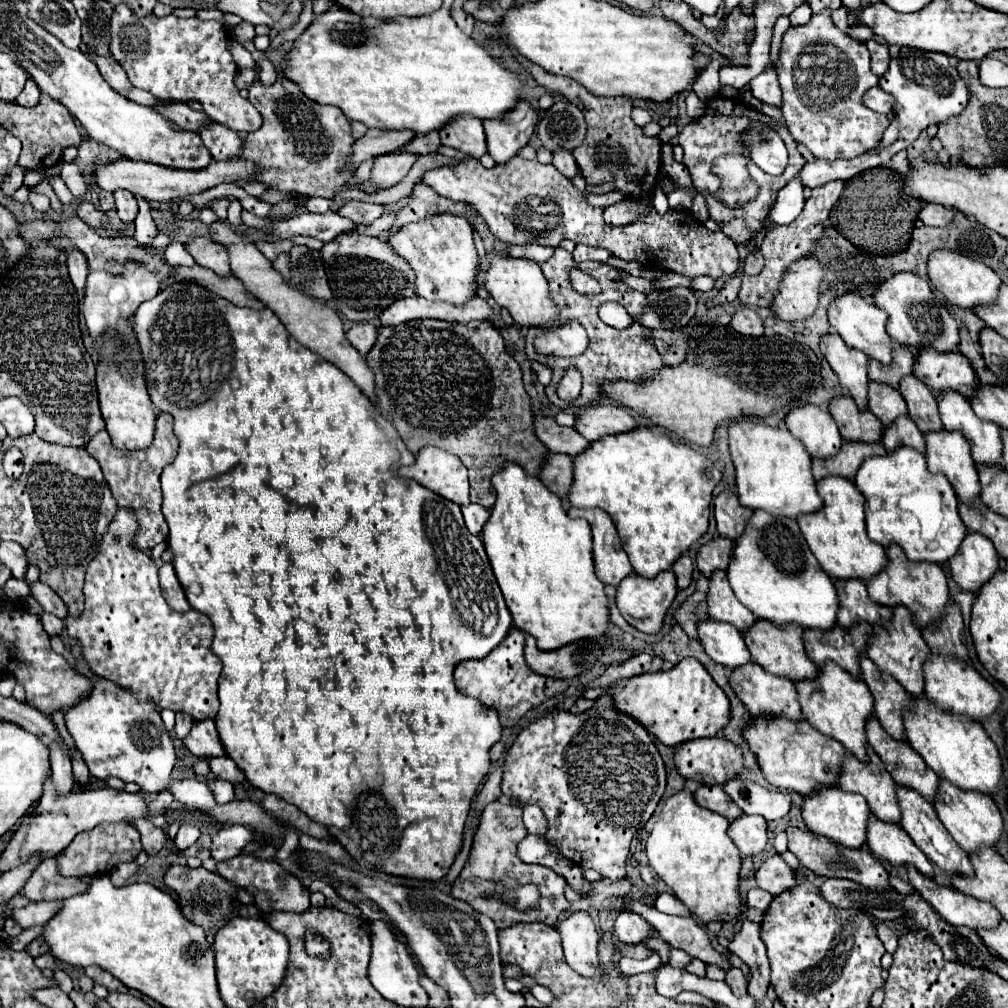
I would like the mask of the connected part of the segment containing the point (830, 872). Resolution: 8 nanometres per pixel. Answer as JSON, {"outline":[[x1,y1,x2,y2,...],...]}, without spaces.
{"outline":[[788,828,788,850,800,860,800,864,808,870,812,870,816,876,824,878,850,878,856,880,868,888,876,886,888,886,888,872,880,864,876,856,872,856,868,850,862,848,848,848,842,844,832,844,832,840,818,836,814,832,802,832,798,828]]}

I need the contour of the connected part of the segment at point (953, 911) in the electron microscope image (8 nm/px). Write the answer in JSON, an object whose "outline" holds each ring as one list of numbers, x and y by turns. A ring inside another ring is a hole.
{"outline":[[908,868,910,884,920,892,920,896,952,926,966,926,972,930,978,928,996,928,1002,920,1000,912,990,902,966,896,952,886,942,886,928,876,920,876,916,868]]}

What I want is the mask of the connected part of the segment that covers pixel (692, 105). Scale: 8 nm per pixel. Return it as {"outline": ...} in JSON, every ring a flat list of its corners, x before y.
{"outline":[[694,92,688,94,688,98,686,98,686,106,688,106,688,118,690,118,690,120,700,118,700,116,706,112,706,104,704,104]]}

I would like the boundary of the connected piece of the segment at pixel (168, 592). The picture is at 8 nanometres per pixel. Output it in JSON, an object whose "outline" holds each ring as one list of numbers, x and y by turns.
{"outline":[[162,564,162,568,160,568,160,586,162,586,162,594,164,594,166,602,174,610,178,610,178,612,188,612,190,610,190,604,186,600,184,588,178,582,172,564]]}

